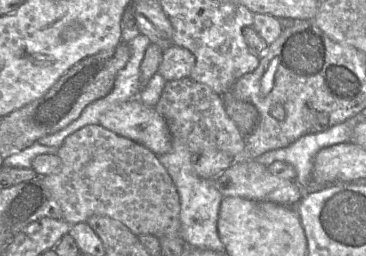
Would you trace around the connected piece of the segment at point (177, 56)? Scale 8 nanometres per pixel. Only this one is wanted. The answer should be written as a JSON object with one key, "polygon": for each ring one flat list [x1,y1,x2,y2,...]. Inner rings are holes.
{"polygon":[[171,45,163,48,162,60,157,73,166,81,190,77,195,66,194,54,186,48]]}

